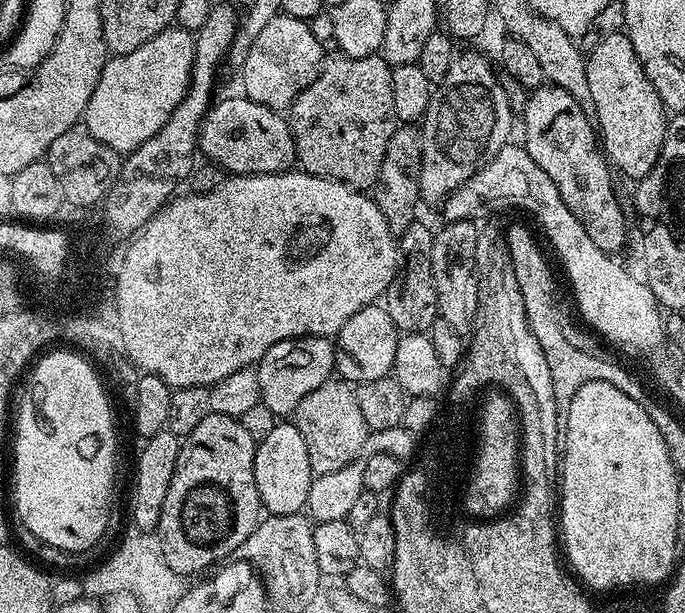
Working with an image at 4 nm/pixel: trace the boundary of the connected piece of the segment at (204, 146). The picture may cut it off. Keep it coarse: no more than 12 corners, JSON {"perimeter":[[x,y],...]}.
{"perimeter":[[243,94],[200,127],[205,161],[238,176],[296,164],[289,121]]}

